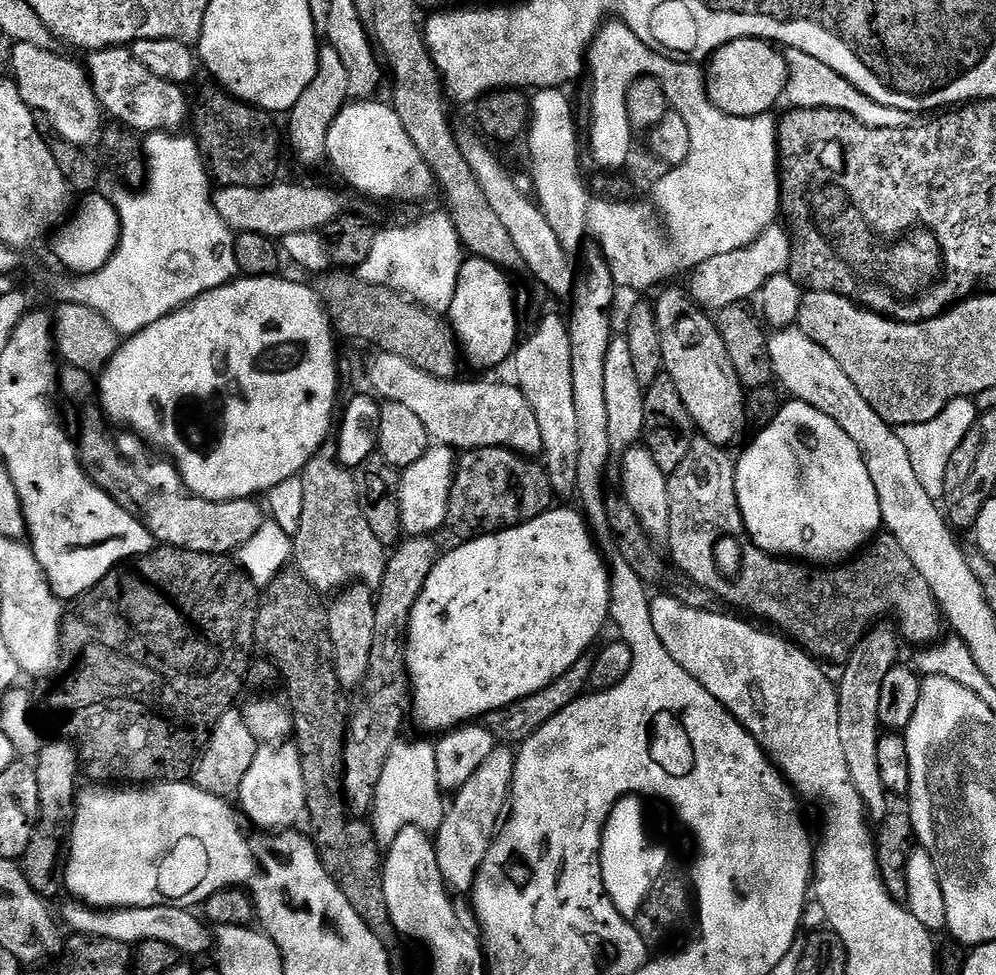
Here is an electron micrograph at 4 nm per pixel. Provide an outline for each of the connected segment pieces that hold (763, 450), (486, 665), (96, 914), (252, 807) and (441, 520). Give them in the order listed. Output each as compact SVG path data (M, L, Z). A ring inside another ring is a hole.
M793 399L781 403L776 417L769 424L763 425L759 431L760 433L753 438L752 445L741 454L740 460L738 456L735 461L738 506L742 510L749 540L773 558L795 558L797 561L807 562L812 566L836 566L855 557L881 531L884 519L882 506L878 506L878 490L874 490L874 482L870 482L870 470L866 470L866 462L858 446L854 446L854 438L850 438L850 434L846 434L846 430L842 430L842 426L838 426L834 418L826 418L822 410L814 410L814 406Z
M553 506L543 512L538 518L526 522L522 526L508 528L505 532L495 532L489 536L477 536L474 540L457 543L453 552L439 557L430 570L430 578L426 578L426 586L414 602L412 617L408 623L408 639L406 651L408 653L408 679L410 681L410 712L416 715L416 724L424 732L443 734L451 732L453 728L461 727L469 722L479 721L488 713L510 706L510 702L518 702L518 698L526 698L530 694L538 694L546 686L550 686L561 678L567 677L568 672L584 656L584 651L600 636L600 631L610 620L612 599L608 577L610 569L605 557L600 557L597 541L594 539L587 520L575 507L559 508Z
M69 899L69 904L64 908L63 923L73 929L73 933L82 936L97 936L110 938L114 942L122 942L135 946L142 942L166 942L166 946L174 946L185 957L200 956L204 951L211 949L214 940L208 937L209 929L205 921L195 911L174 906L150 906L149 908L118 908L115 910L101 910L90 908L79 900Z
M284 742L271 750L257 751L254 766L246 770L238 793L238 808L249 825L257 824L257 829L268 834L285 830L304 830L312 823L306 806L306 788L302 778L300 750L295 743ZM268 751L268 752L264 752Z
M432 446L414 466L403 469L399 473L400 487L400 531L405 537L431 537L432 532L442 529L448 522L448 499L452 489L452 479L456 473L457 457L453 449L443 446Z

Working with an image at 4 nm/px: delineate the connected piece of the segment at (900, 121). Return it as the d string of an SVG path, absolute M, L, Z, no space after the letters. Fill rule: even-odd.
M787 49L784 52L785 66L788 67L788 81L784 86L783 99L794 108L829 108L842 110L868 128L910 128L917 123L917 113L898 110L890 106L882 106L874 102L862 90L858 90L842 74L830 70L826 62L818 62L818 58L810 58L810 54L802 54L802 50Z

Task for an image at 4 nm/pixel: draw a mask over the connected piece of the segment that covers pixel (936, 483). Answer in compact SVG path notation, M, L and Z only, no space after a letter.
M975 399L952 400L938 418L930 418L930 422L921 424L901 424L896 428L898 438L902 438L902 446L906 446L906 454L910 454L914 474L918 474L918 482L922 482L932 500L943 501L946 466L950 466L954 450L958 450L962 438L966 438L970 426L974 426L977 415Z

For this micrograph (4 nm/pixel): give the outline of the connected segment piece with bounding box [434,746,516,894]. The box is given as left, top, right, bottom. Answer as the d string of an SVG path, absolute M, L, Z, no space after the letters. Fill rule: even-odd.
M498 746L487 756L486 762L474 770L474 778L451 797L444 821L434 833L434 847L444 883L453 893L471 893L478 870L509 807L515 769L516 752L511 747Z

